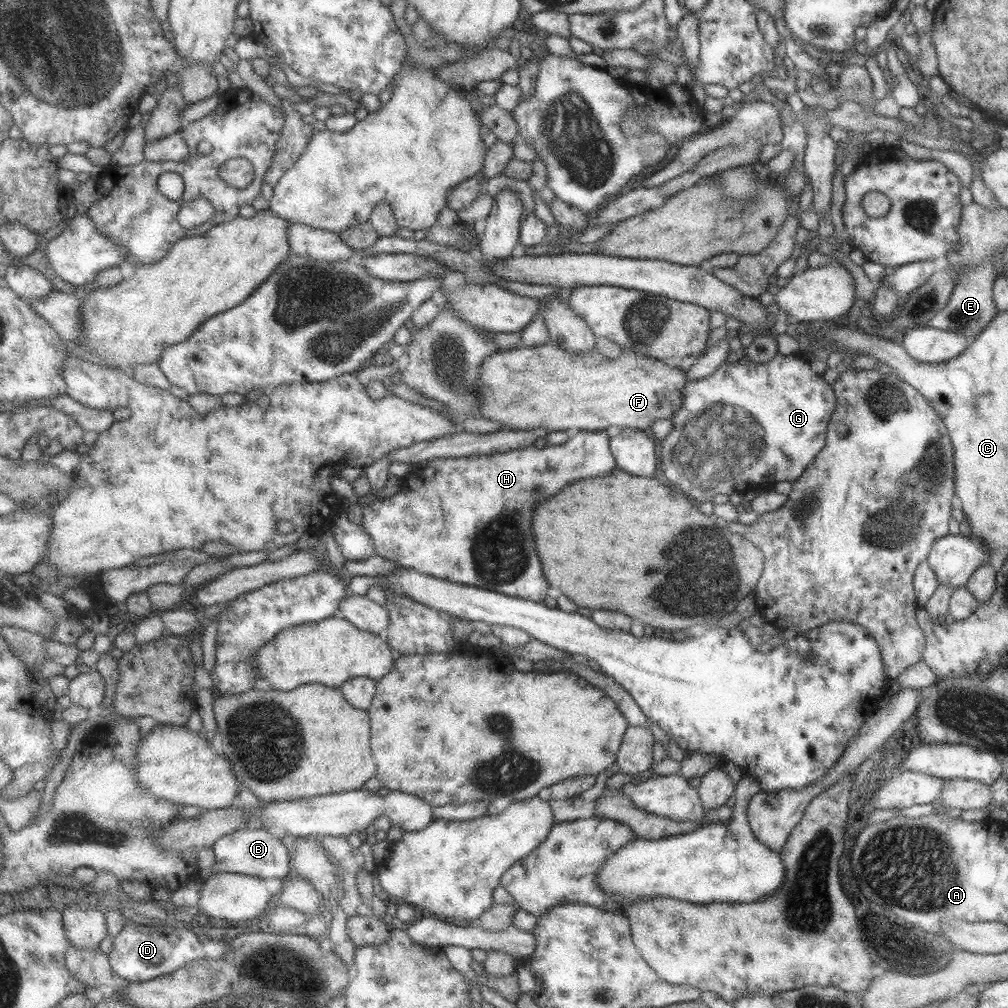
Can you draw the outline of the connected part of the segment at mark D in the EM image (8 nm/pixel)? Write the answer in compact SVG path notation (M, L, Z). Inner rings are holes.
M131 920L114 940L114 948L108 954L110 963L121 978L133 983L171 974L193 961L206 958L201 940L194 934L195 930L175 928L172 921L145 926Z

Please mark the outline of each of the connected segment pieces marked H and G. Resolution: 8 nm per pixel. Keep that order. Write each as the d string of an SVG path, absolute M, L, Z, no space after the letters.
M579 431L565 444L509 450L493 455L461 458L436 458L425 466L411 469L405 487L390 497L375 499L364 506L364 526L375 542L375 552L402 567L419 570L437 578L469 586L479 586L512 597L543 602L551 584L545 578L533 534L533 518L537 506L559 494L579 478L603 477L615 468L610 438L605 431Z
M777 353L767 362L754 363L747 359L736 358L731 363L721 363L709 375L695 380L690 380L681 390L682 402L679 410L671 416L672 429L665 438L660 440L661 450L659 477L676 490L683 491L687 496L694 498L698 503L712 502L715 494L729 494L736 492L742 495L746 486L757 486L757 484L774 484L776 482L793 482L803 474L811 460L819 453L826 442L826 426L835 410L835 397L830 383L825 382L821 374L811 370L809 363L803 361L798 354L782 355Z

